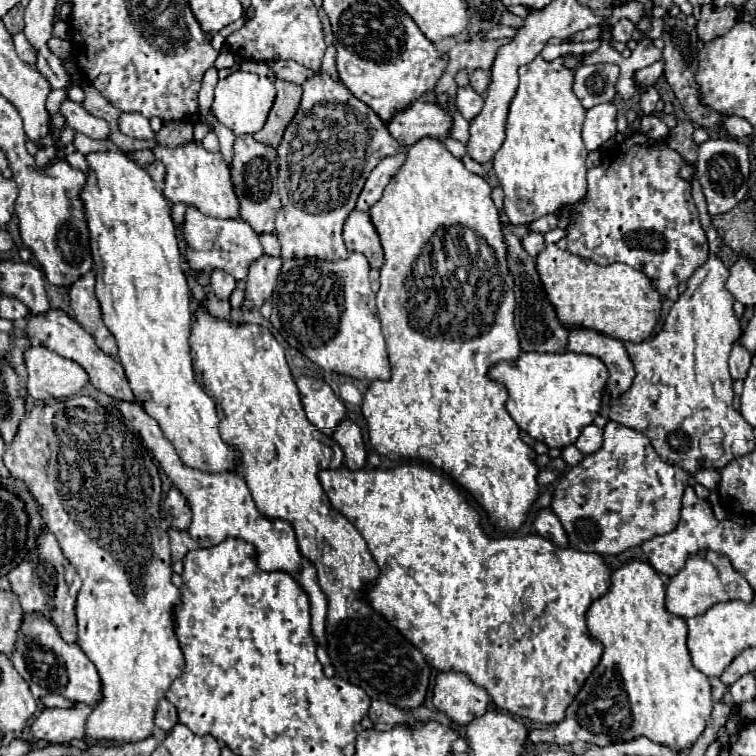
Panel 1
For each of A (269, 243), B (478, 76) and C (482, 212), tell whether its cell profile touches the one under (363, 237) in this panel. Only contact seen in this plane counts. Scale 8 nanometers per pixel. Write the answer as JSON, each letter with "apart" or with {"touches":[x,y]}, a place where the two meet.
{"A":"apart","B":"apart","C":{"touches":[378,237]}}

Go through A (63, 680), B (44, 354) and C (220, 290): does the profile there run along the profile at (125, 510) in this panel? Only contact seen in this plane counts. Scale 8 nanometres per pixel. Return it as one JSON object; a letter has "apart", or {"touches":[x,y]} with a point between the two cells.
{"A":{"touches":[96,671]},"B":{"touches":[62,398]},"C":"apart"}

